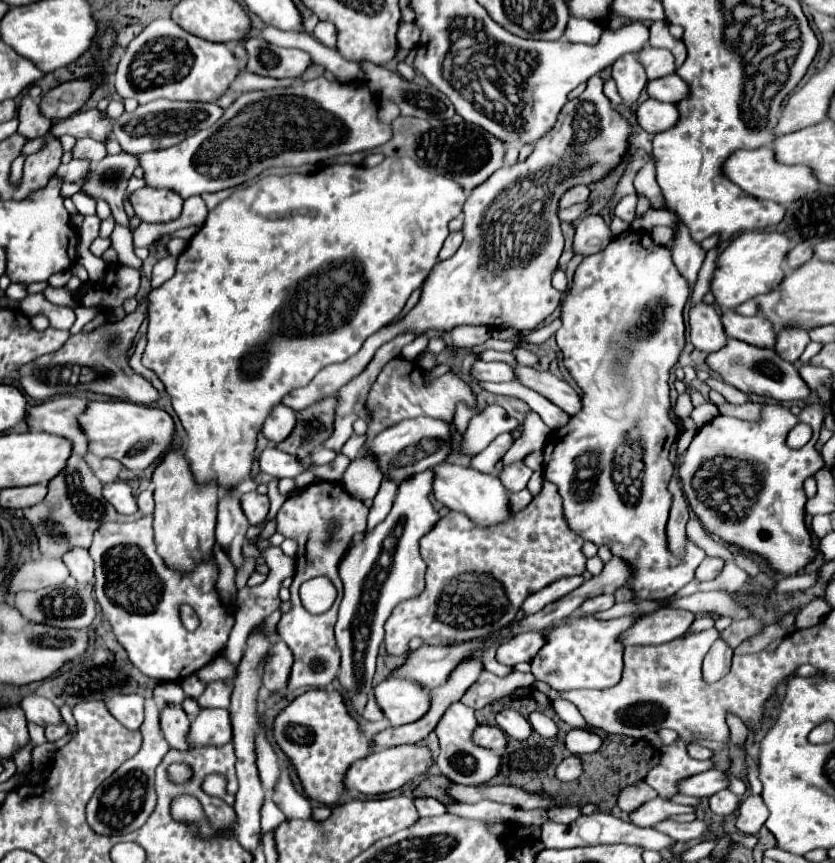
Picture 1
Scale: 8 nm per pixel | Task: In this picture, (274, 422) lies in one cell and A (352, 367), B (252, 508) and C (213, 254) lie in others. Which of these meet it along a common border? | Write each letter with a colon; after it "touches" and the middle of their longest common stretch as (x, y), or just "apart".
A: touches (288, 406)
B: apart
C: touches (268, 414)

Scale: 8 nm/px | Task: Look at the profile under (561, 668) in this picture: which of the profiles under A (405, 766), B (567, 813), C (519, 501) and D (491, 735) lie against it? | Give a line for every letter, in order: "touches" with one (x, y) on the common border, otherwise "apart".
A: apart
B: apart
C: apart
D: apart

